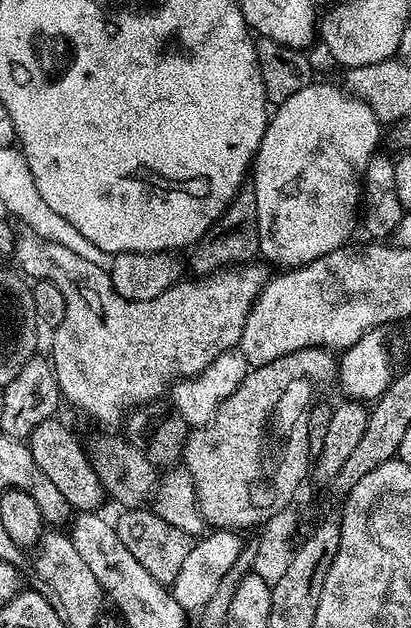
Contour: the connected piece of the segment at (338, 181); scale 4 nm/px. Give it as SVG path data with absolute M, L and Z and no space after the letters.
M313 81L305 89L293 93L289 101L278 104L267 120L265 137L255 154L253 186L257 197L259 255L267 258L268 264L276 263L279 269L304 267L306 263L325 257L325 253L346 247L355 227L357 231L363 174L372 155L376 154L381 124L365 101L339 87Z

